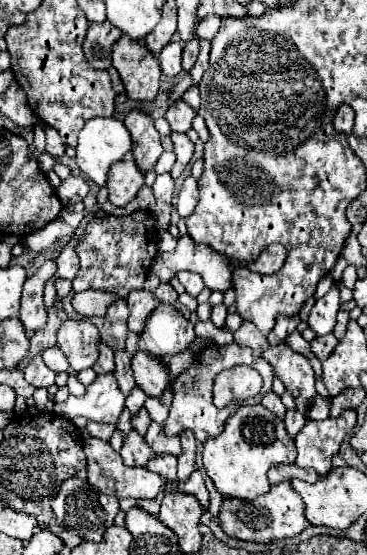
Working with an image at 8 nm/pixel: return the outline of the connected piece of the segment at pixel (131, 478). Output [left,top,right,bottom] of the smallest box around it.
[84,439,162,499]

